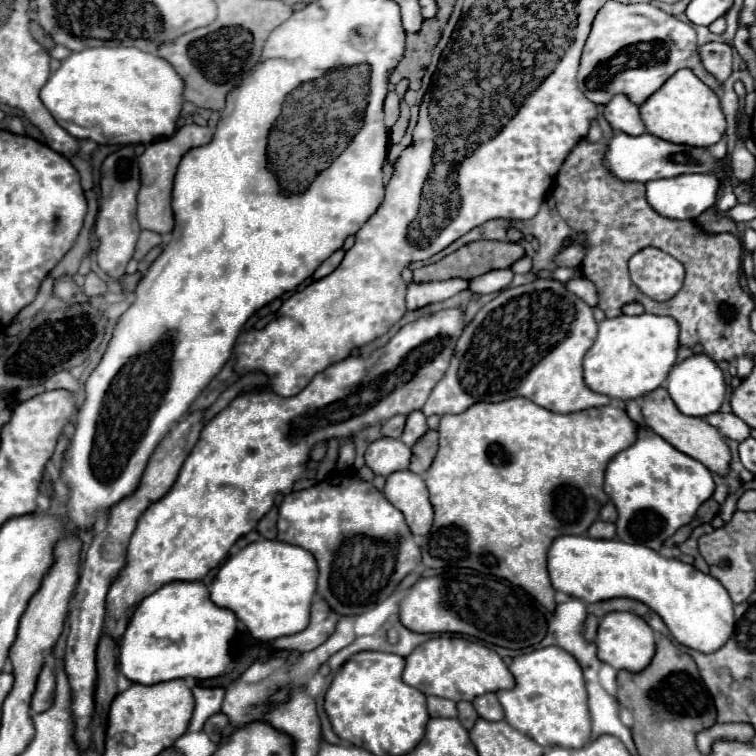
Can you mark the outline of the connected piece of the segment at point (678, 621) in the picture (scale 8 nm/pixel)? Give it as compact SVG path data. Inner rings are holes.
M563 535L553 541L547 555L547 567L555 591L577 597L583 603L615 597L641 601L663 619L681 645L701 653L721 649L735 629L733 601L717 579L701 573L689 563L663 557L645 545L633 545L619 539L591 539L587 535Z

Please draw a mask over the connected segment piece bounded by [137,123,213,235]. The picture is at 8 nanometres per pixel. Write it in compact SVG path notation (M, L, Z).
M183 125L173 137L169 139L161 139L151 143L145 153L139 157L139 167L141 167L141 189L137 195L137 219L141 229L149 229L155 233L171 233L175 227L175 219L173 219L173 209L171 209L171 191L173 191L173 177L177 171L177 165L181 161L181 157L193 149L193 147L201 147L207 145L213 139L213 129L211 127L201 127L201 125Z

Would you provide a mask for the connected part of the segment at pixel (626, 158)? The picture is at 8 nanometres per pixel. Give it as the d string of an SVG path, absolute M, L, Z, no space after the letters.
M617 133L613 139L607 143L607 151L603 157L603 165L619 179L619 181L639 181L647 183L653 179L663 179L663 177L677 177L681 173L723 173L719 163L711 157L711 153L703 147L689 147L689 145L675 145L669 141L663 141L651 133L643 135L627 135L627 133Z

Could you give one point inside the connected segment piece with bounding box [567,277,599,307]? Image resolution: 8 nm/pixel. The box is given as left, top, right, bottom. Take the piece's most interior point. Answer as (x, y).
(582, 288)

